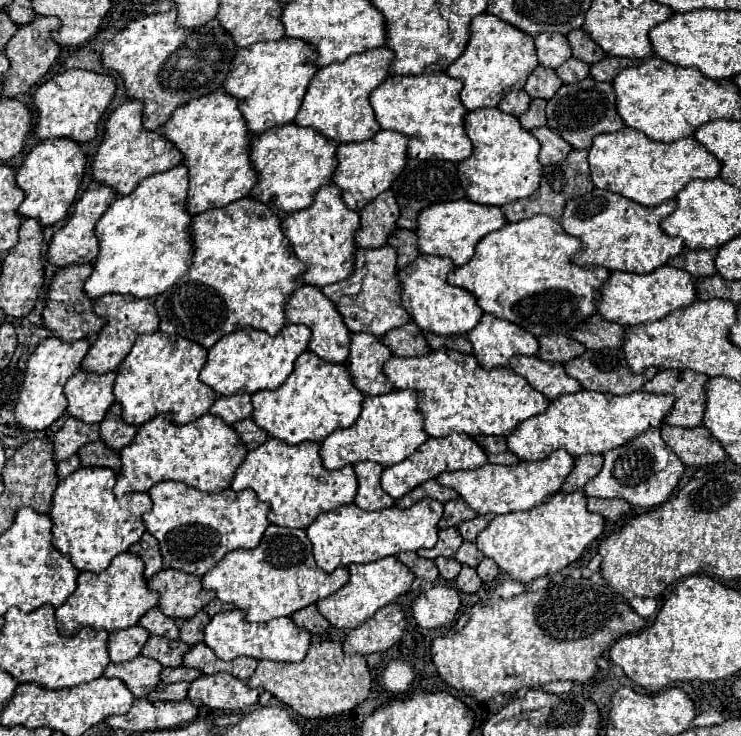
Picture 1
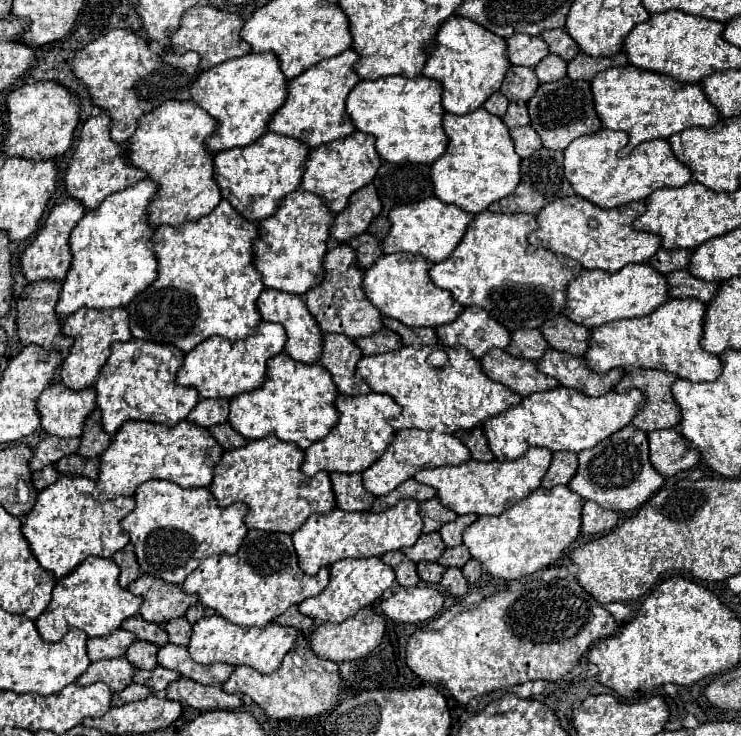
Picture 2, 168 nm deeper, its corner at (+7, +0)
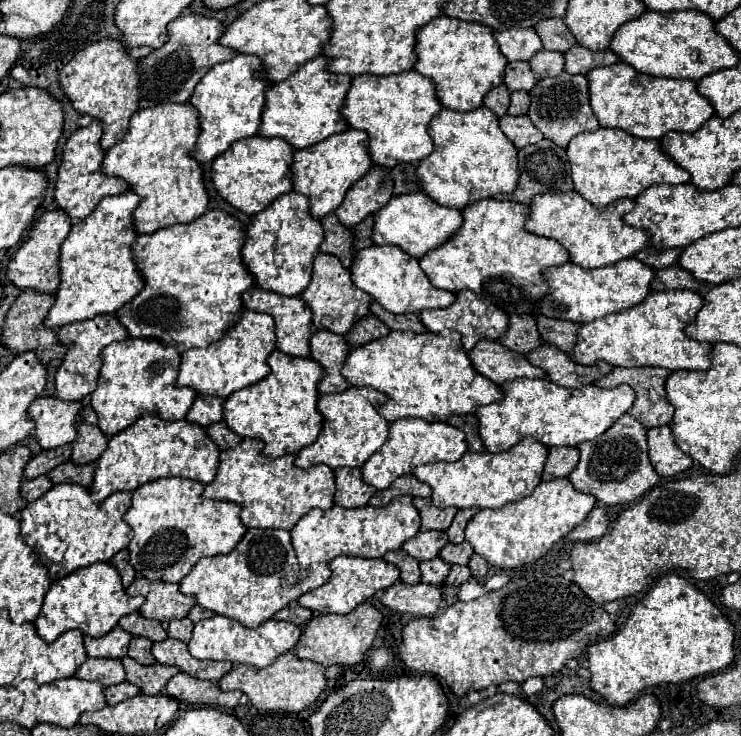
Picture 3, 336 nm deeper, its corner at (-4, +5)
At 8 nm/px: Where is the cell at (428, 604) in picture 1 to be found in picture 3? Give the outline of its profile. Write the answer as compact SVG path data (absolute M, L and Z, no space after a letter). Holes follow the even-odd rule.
M402 582L392 584L384 590L380 602L396 612L408 612L412 616L434 616L438 612L442 594L438 586L432 584L416 584L408 586Z

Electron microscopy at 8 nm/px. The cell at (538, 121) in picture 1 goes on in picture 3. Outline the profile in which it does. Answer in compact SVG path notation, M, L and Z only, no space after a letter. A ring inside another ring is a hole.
M514 92L514 94L510 96L508 114L512 114L512 116L526 114L526 112L528 112L528 106L530 106L530 96L528 96L528 92Z

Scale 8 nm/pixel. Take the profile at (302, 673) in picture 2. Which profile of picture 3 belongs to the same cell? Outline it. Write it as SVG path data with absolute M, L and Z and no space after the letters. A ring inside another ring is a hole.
M292 650L280 654L274 664L258 670L248 664L234 664L228 674L224 674L218 682L222 692L240 690L248 696L254 708L258 710L288 710L288 712L300 712L310 708L326 690L326 678L324 678L324 666L316 664L312 660L298 658Z

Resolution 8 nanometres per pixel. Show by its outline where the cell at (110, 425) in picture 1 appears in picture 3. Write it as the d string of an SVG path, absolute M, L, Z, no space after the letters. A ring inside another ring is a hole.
M86 406L76 416L76 440L72 442L72 462L74 464L88 464L96 462L100 458L100 452L104 452L108 444L108 436L104 436L98 428L96 412Z

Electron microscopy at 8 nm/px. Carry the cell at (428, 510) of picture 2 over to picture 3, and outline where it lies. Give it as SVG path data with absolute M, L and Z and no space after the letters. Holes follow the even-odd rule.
M414 498L414 506L420 512L420 530L446 530L458 512L456 508L436 508L430 498Z

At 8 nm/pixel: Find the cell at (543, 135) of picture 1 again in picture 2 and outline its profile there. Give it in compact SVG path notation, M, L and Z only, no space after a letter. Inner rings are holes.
M517 127L517 129L511 129L511 137L515 141L515 149L521 157L529 157L533 155L535 151L539 151L543 145L541 145L541 139L539 135L529 127Z

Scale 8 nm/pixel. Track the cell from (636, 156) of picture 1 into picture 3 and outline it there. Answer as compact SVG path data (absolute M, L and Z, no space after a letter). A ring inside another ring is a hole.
M598 128L594 132L578 134L570 140L566 154L574 190L596 208L604 208L616 198L636 198L654 184L684 184L690 180L690 174L684 168L678 168L678 164L660 150L658 140L636 138L624 130Z

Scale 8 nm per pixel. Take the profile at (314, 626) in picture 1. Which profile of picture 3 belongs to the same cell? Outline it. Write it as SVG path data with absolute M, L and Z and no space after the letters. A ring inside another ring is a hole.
M290 602L282 610L278 610L274 614L274 618L276 620L288 620L288 622L294 622L298 626L304 626L312 618L312 612L308 608L302 608L298 602Z

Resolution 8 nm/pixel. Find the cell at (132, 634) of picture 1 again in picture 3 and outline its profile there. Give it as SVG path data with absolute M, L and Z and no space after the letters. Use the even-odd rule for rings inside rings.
M116 626L106 636L96 638L96 640L92 636L84 636L84 648L86 648L86 654L92 658L118 658L120 660L128 654L130 638L132 634Z

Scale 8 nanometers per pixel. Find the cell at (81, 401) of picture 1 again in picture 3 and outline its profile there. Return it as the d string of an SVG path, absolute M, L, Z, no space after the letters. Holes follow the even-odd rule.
M36 398L28 408L28 418L34 422L34 434L42 450L64 446L76 438L74 420L82 404L68 404L64 400Z

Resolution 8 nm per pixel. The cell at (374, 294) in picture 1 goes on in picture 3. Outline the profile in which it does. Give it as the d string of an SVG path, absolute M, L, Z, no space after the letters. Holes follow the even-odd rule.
M318 252L314 258L312 280L306 286L306 290L300 294L300 298L312 310L314 328L328 330L334 334L346 334L360 316L366 316L370 312L368 306L372 302L372 298L368 294L364 294L360 288L356 288L352 284L350 272L340 264L340 260L332 254L322 254L322 252Z

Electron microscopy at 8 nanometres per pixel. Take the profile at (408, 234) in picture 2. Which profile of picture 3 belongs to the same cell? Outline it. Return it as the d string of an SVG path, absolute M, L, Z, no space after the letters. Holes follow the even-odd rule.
M414 192L390 198L390 202L374 214L374 226L370 238L374 244L392 244L414 258L422 258L436 246L442 246L460 226L462 226L460 210L440 206L422 192Z

